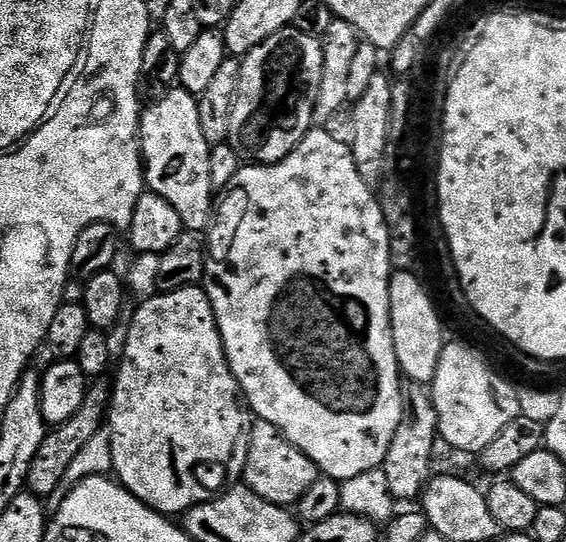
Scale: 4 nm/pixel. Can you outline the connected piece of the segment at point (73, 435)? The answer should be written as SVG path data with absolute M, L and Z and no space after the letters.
M106 377L95 378L86 388L86 396L80 409L76 409L76 413L72 413L72 417L68 417L68 421L51 426L47 430L44 441L40 441L40 449L36 449L36 457L32 457L32 465L28 469L26 487L29 494L39 497L47 497L52 494L64 473L67 472L68 465L75 460L76 453L79 453L96 432L101 430L110 409L111 394L111 380Z

